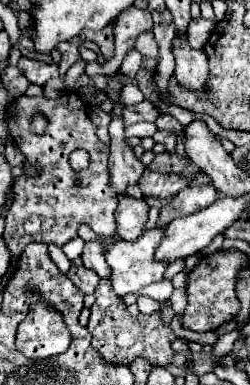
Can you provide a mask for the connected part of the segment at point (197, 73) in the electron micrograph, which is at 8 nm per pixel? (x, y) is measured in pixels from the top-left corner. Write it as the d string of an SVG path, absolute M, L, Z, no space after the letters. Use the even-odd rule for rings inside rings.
M177 32L171 42L171 52L175 56L175 76L189 90L203 90L207 82L207 56L201 50L193 50L187 42L185 32Z

